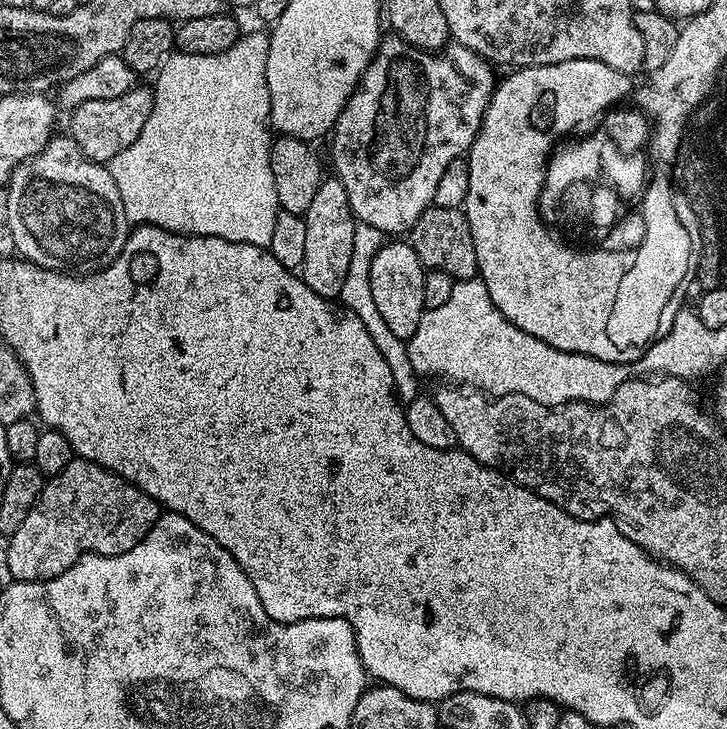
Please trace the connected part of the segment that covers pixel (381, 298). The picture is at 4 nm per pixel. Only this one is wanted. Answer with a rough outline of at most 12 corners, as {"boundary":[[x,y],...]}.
{"boundary":[[411,243],[370,262],[374,306],[400,340],[425,314],[426,271]]}

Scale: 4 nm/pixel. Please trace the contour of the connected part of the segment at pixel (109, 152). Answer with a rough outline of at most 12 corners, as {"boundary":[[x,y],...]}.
{"boundary":[[154,92],[83,102],[71,113],[80,153],[107,165],[152,116]]}

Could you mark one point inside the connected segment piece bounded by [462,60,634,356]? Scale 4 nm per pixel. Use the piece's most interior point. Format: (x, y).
(538, 284)

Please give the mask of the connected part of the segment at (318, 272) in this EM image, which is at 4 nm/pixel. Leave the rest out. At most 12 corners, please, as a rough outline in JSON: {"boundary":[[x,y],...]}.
{"boundary":[[321,179],[303,217],[298,275],[339,297],[358,223],[342,182]]}

